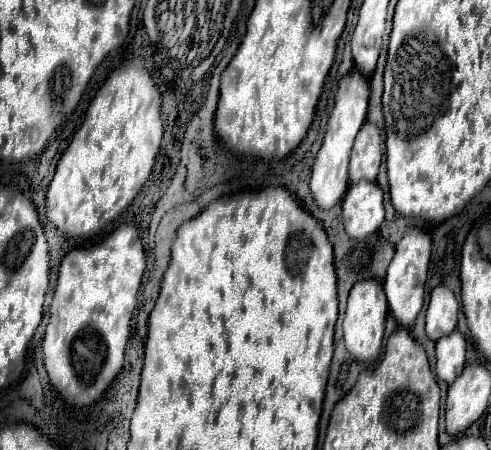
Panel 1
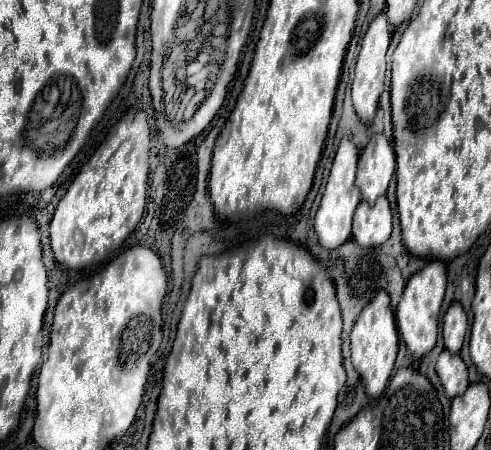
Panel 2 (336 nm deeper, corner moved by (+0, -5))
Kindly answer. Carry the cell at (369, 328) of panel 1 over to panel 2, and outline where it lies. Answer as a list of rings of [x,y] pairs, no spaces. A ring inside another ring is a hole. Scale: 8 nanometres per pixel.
[[[379,291],[373,301],[361,311],[353,331],[351,331],[351,359],[353,359],[353,367],[357,369],[357,373],[361,375],[361,381],[365,383],[365,391],[371,399],[377,399],[395,365],[395,357],[397,357],[397,349],[399,349],[399,337],[397,337],[397,325],[395,325],[395,313],[391,309],[389,303],[389,295],[387,291]]]

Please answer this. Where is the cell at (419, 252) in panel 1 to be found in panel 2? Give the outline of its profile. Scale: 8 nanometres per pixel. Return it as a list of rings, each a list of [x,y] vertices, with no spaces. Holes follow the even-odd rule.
[[[429,261],[405,285],[403,297],[397,307],[397,329],[407,345],[409,355],[413,355],[415,359],[425,357],[437,345],[437,325],[439,325],[441,303],[445,297],[445,287],[447,287],[447,271],[445,263],[441,261]]]

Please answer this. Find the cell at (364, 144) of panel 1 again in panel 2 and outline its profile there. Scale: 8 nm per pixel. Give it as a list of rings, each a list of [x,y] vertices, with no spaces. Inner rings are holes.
[[[383,133],[373,135],[369,145],[363,149],[357,165],[355,185],[361,191],[361,197],[369,203],[375,203],[377,197],[387,193],[387,187],[395,175],[395,153],[389,139]]]

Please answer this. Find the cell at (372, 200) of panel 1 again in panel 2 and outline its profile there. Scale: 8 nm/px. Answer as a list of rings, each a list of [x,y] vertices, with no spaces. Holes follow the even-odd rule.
[[[379,197],[373,205],[361,201],[353,219],[353,241],[361,247],[379,247],[391,235],[391,207],[387,197]]]

